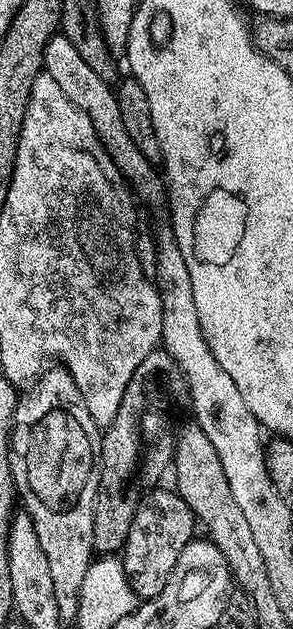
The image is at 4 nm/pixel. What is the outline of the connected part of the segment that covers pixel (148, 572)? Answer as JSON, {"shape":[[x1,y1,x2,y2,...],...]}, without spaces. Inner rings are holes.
{"shape":[[152,488,140,498,133,524,129,524,129,536,121,551,125,576,139,600,157,596,157,592,165,588,181,550,197,534,197,519,189,504,185,504,183,497,174,489,163,489]]}

